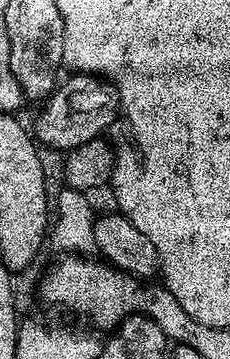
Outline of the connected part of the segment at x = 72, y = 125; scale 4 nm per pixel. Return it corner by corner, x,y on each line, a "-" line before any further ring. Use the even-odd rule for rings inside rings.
72,74
69,77
65,84
64,81
57,83
52,95
43,101
44,109
36,116
34,136
45,149
71,150
91,140
101,139
104,131
112,123
115,125
121,115
120,96
107,80
87,74

